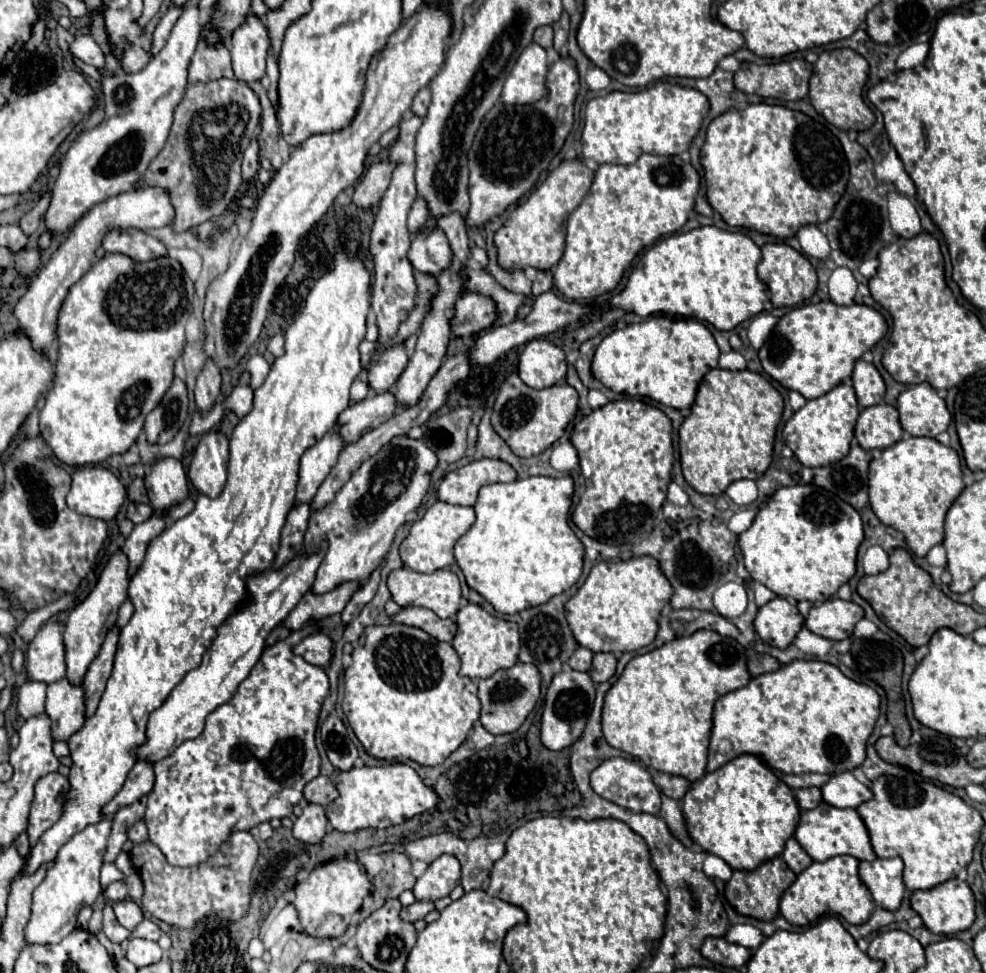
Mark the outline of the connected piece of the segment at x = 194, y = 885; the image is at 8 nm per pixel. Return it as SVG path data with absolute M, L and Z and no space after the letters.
M248 831L232 833L218 853L194 867L168 865L162 851L150 841L134 845L130 859L144 881L142 907L160 921L190 929L208 915L216 915L218 919L240 919L250 907L250 873L258 859L258 843Z

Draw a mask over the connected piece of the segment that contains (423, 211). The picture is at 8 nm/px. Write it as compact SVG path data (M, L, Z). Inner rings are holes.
M418 197L410 209L410 215L408 215L410 233L420 231L426 225L426 221L428 221L428 203L422 197Z

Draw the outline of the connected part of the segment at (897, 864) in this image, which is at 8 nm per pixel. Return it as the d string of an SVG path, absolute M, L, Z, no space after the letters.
M900 857L894 859L876 859L860 863L860 879L870 889L874 903L882 909L896 911L904 899L904 883L902 883L904 863Z

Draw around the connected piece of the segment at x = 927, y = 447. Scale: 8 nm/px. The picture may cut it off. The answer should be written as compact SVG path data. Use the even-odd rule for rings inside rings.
M932 437L902 439L884 449L878 459L872 459L868 477L872 511L884 525L904 533L916 557L926 557L936 543L942 543L946 511L964 489L960 457L952 447Z

